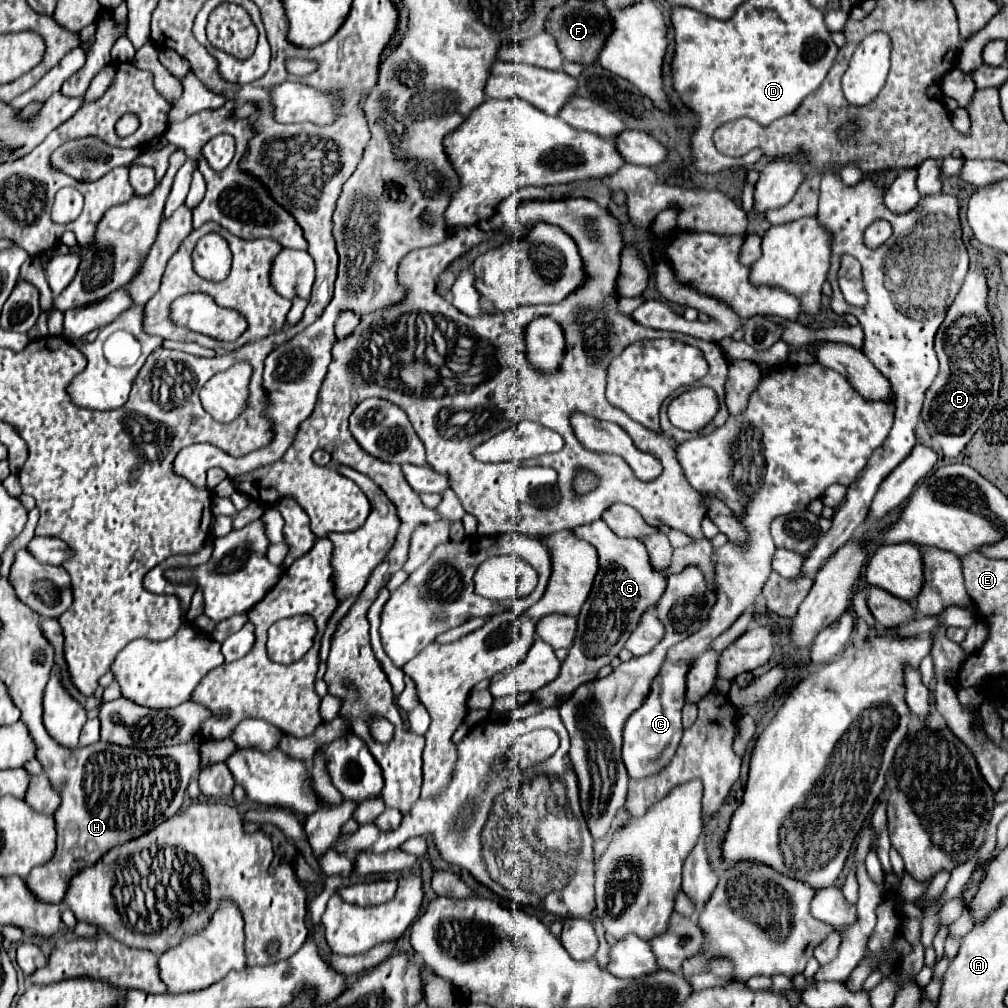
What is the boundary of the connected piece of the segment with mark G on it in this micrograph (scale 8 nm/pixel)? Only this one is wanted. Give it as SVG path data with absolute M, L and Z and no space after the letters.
M594 520L584 526L572 528L576 538L584 538L598 550L600 570L596 574L592 592L588 600L582 606L582 612L578 614L578 630L574 644L562 662L560 676L546 684L542 690L532 694L532 702L526 706L526 716L532 714L532 704L538 706L558 706L564 702L580 684L590 682L596 678L598 670L606 664L610 664L612 658L618 656L622 650L626 638L630 636L630 630L634 630L634 624L638 624L638 618L644 610L654 606L658 598L662 596L662 590L666 588L664 572L656 572L650 566L646 546L638 542L636 538L620 538L616 536L604 520Z

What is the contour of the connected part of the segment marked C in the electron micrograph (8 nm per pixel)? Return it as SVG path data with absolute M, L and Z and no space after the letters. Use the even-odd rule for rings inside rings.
M664 662L662 670L656 674L650 692L644 700L644 704L628 718L624 726L624 748L622 758L628 770L628 776L634 780L646 778L650 774L656 774L670 762L670 756L664 756L664 750L676 750L680 738L682 738L682 706L684 706L684 694L686 694L686 670L690 668L690 662L678 662L670 664Z

